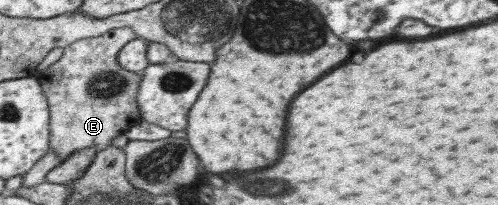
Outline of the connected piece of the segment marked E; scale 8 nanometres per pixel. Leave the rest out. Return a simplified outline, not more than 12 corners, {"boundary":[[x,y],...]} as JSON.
{"boundary":[[128,26],[74,41],[35,73],[58,163],[141,120]]}

